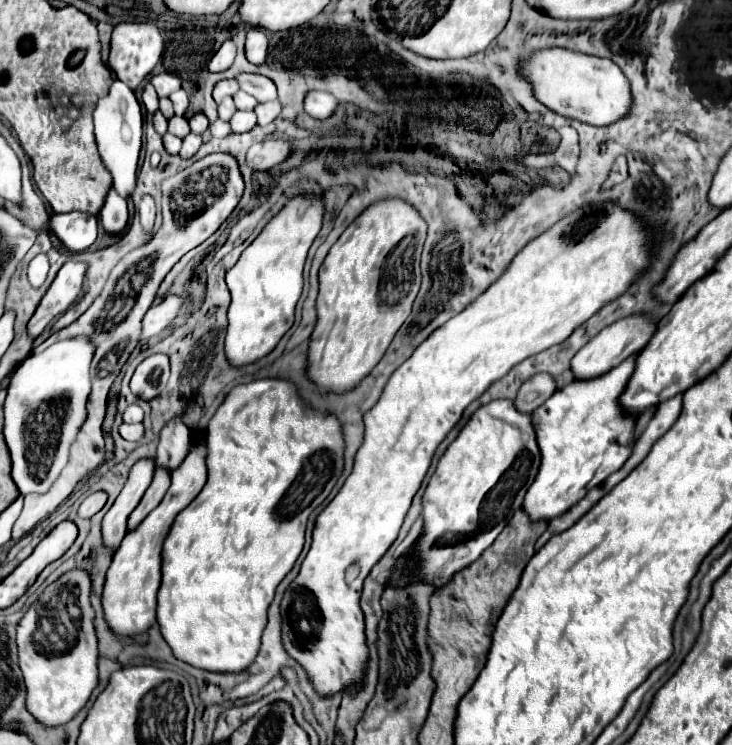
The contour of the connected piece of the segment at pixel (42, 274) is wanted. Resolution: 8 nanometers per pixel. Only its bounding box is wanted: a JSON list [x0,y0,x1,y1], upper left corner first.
[29,253,49,287]

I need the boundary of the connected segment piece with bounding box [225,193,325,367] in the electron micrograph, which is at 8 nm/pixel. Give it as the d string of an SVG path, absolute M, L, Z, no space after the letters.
M307 193L291 197L241 253L235 267L227 271L227 287L233 301L229 307L225 353L233 365L239 367L265 357L293 325L295 305L303 291L303 265L313 239L321 231L323 215L325 201L321 195Z

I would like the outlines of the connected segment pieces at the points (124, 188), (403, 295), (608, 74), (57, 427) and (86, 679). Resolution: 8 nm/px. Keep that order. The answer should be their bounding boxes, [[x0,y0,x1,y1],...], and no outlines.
[[95,79,143,197],[309,197,427,393],[523,47,629,125],[3,337,95,493],[17,569,99,725]]

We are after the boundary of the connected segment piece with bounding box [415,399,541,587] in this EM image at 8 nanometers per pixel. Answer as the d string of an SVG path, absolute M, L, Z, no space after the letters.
M495 399L479 407L469 423L461 429L459 437L447 447L439 459L437 471L433 473L427 491L423 495L423 529L425 533L417 541L415 555L419 557L421 575L435 587L447 585L453 573L461 571L475 561L503 531L513 513L521 507L523 497L539 471L541 453L535 441L533 419L529 413L519 413L511 399Z

